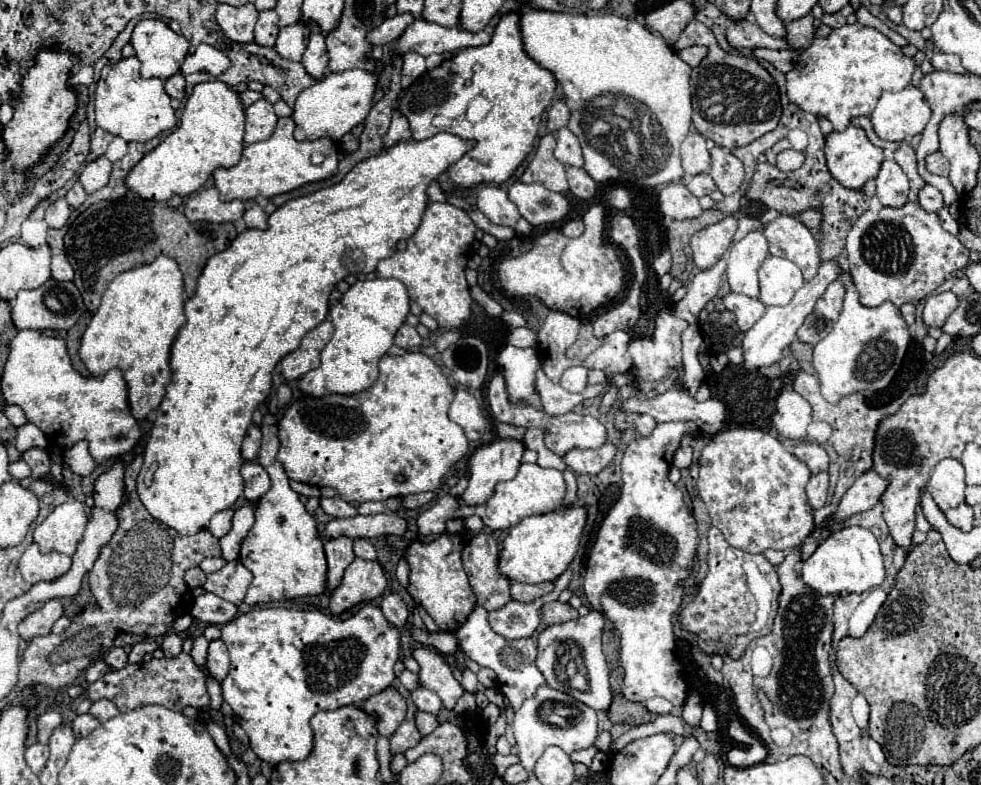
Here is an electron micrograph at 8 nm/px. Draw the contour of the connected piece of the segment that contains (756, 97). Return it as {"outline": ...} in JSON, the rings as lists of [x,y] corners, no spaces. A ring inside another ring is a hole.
{"outline":[[[693,20],[677,40],[683,46],[707,46],[707,56],[691,72],[693,122],[699,134],[713,140],[717,146],[737,148],[751,144],[769,130],[775,130],[781,118],[779,90],[771,74],[753,56],[735,56],[725,52],[713,32]]]}

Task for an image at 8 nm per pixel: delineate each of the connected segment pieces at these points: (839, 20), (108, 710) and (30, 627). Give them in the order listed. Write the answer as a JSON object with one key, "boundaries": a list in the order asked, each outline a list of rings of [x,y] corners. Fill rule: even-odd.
{"boundaries":[[[[849,4],[843,8],[843,10],[839,10],[839,12],[833,12],[833,14],[825,14],[821,20],[825,22],[825,24],[829,24],[831,28],[841,28],[841,26],[845,26],[845,20],[847,20],[847,14],[851,14],[851,12],[855,12]]],[[[101,698],[99,702],[95,702],[95,704],[91,706],[89,714],[93,714],[99,722],[107,722],[109,718],[113,718],[113,716],[117,716],[117,714],[119,714],[119,708],[117,708],[111,700]]],[[[49,600],[43,608],[35,610],[29,614],[21,624],[19,624],[19,634],[23,640],[31,640],[35,636],[43,636],[51,632],[51,626],[63,616],[63,606],[59,600]]]]}

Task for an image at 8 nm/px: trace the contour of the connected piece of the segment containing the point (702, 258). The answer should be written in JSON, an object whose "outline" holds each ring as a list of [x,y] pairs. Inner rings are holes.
{"outline":[[[725,216],[721,222],[711,224],[699,232],[693,234],[691,238],[691,250],[693,250],[693,262],[705,270],[711,268],[729,248],[733,234],[737,230],[737,218],[735,216]]]}

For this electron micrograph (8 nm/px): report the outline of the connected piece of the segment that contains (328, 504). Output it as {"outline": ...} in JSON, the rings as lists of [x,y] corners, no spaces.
{"outline":[[[339,496],[337,498],[323,498],[321,508],[333,518],[351,518],[351,516],[357,514],[357,508],[351,506],[349,502],[341,500]]]}

